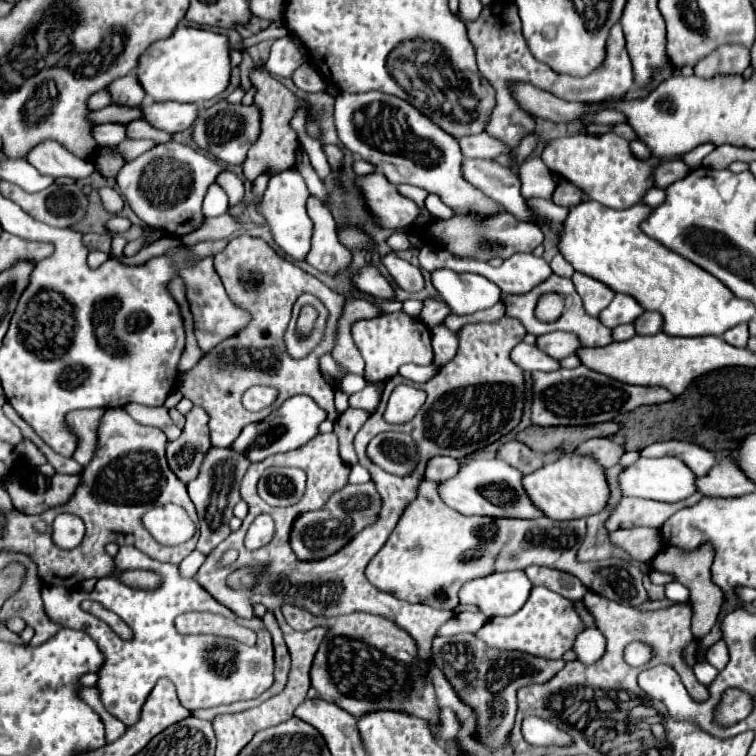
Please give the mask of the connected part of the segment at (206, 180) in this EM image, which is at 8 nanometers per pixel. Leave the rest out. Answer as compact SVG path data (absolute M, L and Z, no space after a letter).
M170 141L146 151L134 161L128 161L128 165L124 165L124 169L118 173L116 183L122 195L128 199L132 211L146 225L156 227L166 235L182 237L202 227L206 219L202 213L204 195L222 171L224 167L218 161L194 151L188 145Z

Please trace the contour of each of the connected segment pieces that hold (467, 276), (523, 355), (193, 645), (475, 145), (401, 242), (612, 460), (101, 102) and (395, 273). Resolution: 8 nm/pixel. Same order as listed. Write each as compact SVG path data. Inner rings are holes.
M436 269L432 273L432 285L456 315L470 315L488 309L500 299L500 289L496 289L486 277L474 273Z
M520 343L516 345L516 349L512 351L512 359L526 371L558 371L562 365L558 359L550 357L548 353L540 351L536 345L528 345L528 343Z
M130 545L120 547L114 559L120 569L156 569L164 577L164 585L156 591L142 591L116 581L116 577L102 577L98 579L96 587L88 593L46 585L42 589L42 599L44 599L46 613L52 621L60 623L62 627L82 629L100 645L106 657L104 667L98 671L100 699L104 707L112 715L116 715L124 725L132 725L138 721L140 709L160 677L170 677L170 681L176 685L180 703L190 711L234 703L240 699L256 699L260 693L272 687L274 647L272 647L272 637L260 617L252 617L252 619L238 617L226 605L216 601L196 579L182 577L178 571L178 565L156 561L136 547L130 547ZM84 599L110 603L110 611L114 611L126 625L130 625L130 629L134 631L134 639L132 641L120 639L98 617L84 613L80 607ZM192 609L220 613L230 619L236 619L238 623L256 631L258 635L256 645L246 647L236 639L220 637L220 635L180 635L174 627L174 619L176 615Z
M480 133L480 135L470 135L460 139L460 149L466 157L484 157L484 159L496 159L500 155L512 153L512 147L492 137L490 133Z
M392 233L388 239L386 239L386 243L390 245L390 249L392 251L410 251L410 249L414 249L414 245L408 241L408 233Z
M600 437L600 439L590 439L586 443L582 443L576 453L582 455L594 455L604 467L612 467L618 465L618 461L622 459L622 455L626 453L622 445L618 445L616 441L608 439L608 437Z
M104 89L104 91L100 91L100 93L94 93L94 95L90 97L90 109L92 109L92 111L104 109L104 107L108 107L108 105L112 105L112 95L110 95L108 89Z
M388 253L382 257L382 265L390 271L394 283L400 287L400 289L406 289L410 293L416 293L416 291L422 291L424 289L424 277L420 273L418 267L410 265L408 261L400 259L396 253Z

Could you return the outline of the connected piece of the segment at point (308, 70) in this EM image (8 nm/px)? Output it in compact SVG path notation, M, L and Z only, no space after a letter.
M310 61L296 69L296 73L292 75L292 81L298 89L302 89L306 93L318 93L318 91L326 89L326 81L324 81L322 73Z

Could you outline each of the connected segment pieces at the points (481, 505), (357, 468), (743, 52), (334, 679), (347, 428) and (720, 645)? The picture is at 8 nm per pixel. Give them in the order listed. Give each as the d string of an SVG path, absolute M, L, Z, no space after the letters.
M464 459L456 477L440 483L440 495L444 503L464 515L486 517L510 517L510 519L536 519L544 513L532 503L522 487L522 473L502 459Z
M356 463L352 467L352 473L350 473L350 483L366 483L370 481L370 473L366 467L362 467L360 463Z
M720 45L710 55L702 57L694 73L698 77L712 77L716 73L744 73L750 67L750 49L744 45Z
M282 605L288 623L326 625L330 633L322 641L312 663L312 687L324 701L336 703L354 717L372 711L402 711L418 719L426 719L430 731L440 725L440 709L430 683L430 665L418 657L416 641L404 633L394 621L372 613L350 613L338 617L316 617L296 605Z
M348 407L336 421L334 421L334 433L338 437L340 455L348 463L356 463L358 455L354 451L354 435L360 431L360 427L366 423L368 413L364 409Z
M718 641L716 645L712 645L712 649L708 649L708 663L712 667L716 667L718 671L722 671L728 663L728 647L724 641Z

